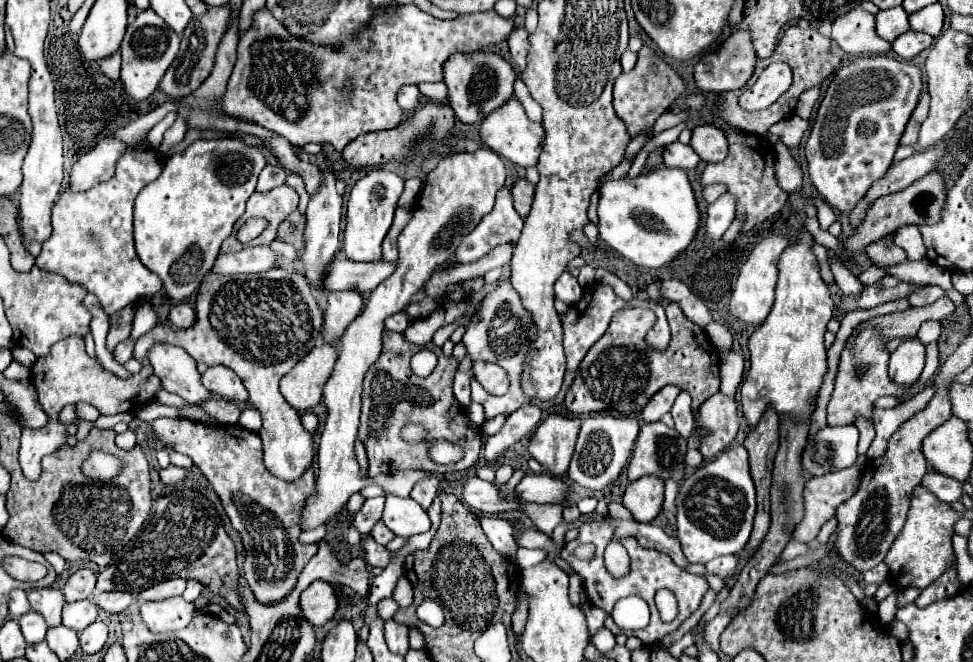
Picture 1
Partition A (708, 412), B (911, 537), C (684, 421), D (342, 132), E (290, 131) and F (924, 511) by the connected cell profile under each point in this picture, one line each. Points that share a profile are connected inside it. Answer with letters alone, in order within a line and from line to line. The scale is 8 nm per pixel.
A
B F
C
D E

